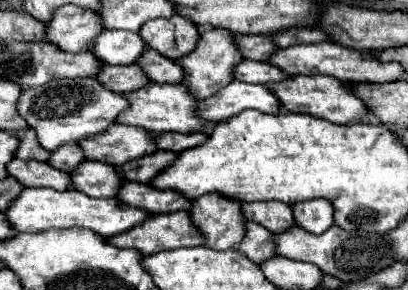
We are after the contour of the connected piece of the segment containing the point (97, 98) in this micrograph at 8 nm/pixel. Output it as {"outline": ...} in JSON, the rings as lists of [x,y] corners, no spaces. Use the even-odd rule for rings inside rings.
{"outline":[[[54,79],[40,87],[22,87],[18,97],[18,113],[22,119],[36,131],[38,143],[46,151],[54,151],[64,143],[80,141],[84,137],[92,137],[108,129],[120,111],[128,107],[128,101],[120,93],[112,93],[102,87],[98,81],[84,79]]]}

